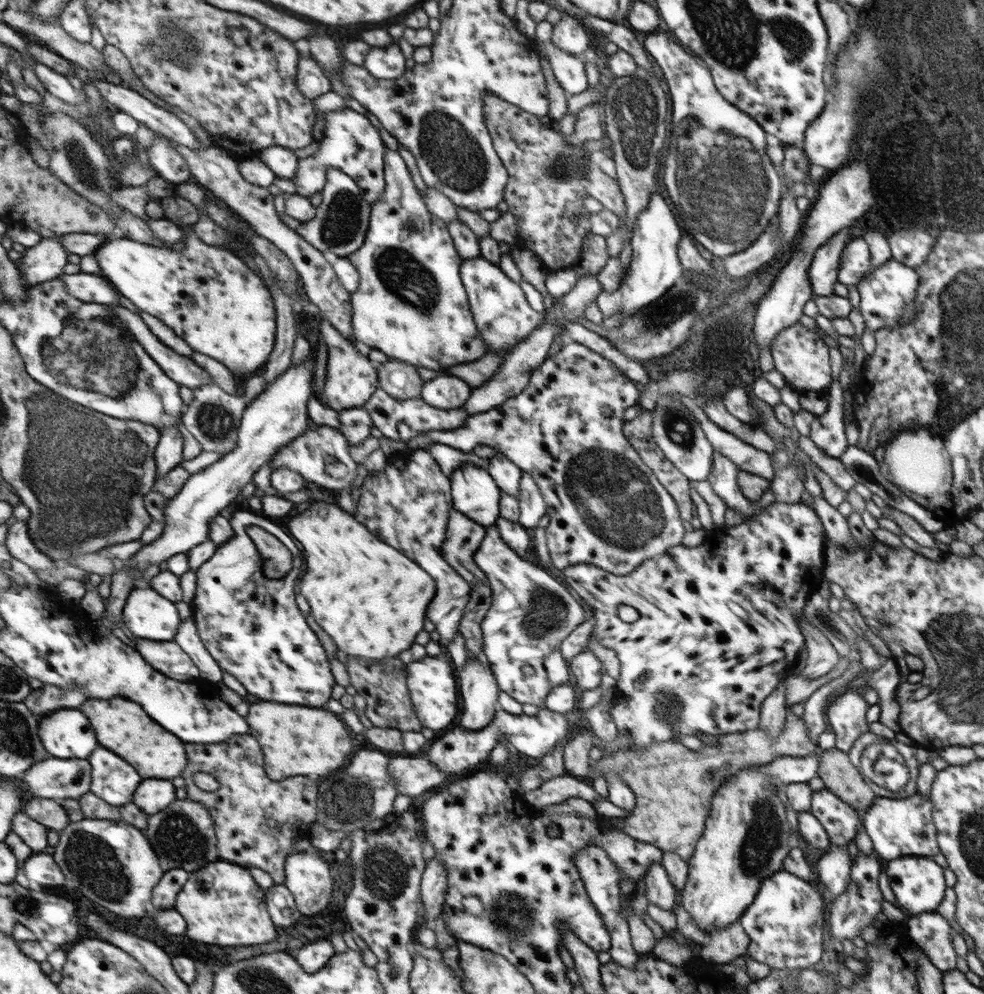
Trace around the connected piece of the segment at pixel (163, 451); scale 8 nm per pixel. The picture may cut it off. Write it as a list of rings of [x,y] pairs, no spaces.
[[[166,426],[161,430],[157,451],[154,452],[158,463],[158,478],[163,478],[183,462],[183,434],[176,426]]]

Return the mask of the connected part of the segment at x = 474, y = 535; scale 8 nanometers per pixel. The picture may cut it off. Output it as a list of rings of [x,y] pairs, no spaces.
[[[453,505],[448,510],[445,542],[441,544],[440,551],[443,560],[466,580],[471,590],[477,583],[487,581],[484,572],[474,561],[474,552],[481,546],[485,532],[483,525],[456,511]]]

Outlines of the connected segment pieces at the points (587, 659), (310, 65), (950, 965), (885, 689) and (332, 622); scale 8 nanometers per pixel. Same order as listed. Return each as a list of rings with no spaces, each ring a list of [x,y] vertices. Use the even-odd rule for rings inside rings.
[[[586,647],[580,653],[569,659],[569,672],[573,685],[579,690],[594,689],[599,686],[599,660]]]
[[[311,54],[300,58],[298,87],[307,98],[313,101],[332,91],[332,80],[329,74]]]
[[[921,912],[905,920],[907,935],[942,973],[955,969],[956,952],[951,944],[953,929],[938,912]]]
[[[887,658],[883,665],[873,671],[867,684],[869,688],[875,690],[878,696],[877,703],[880,708],[878,721],[895,733],[900,730],[898,725],[900,708],[895,698],[898,684],[898,670],[891,658]]]
[[[327,499],[311,504],[307,512],[291,520],[289,528],[307,552],[307,572],[301,582],[300,594],[309,600],[315,620],[333,637],[339,650],[347,655],[379,660],[397,657],[413,644],[415,634],[423,630],[427,604],[436,594],[433,577],[429,578],[409,558],[377,540],[361,524],[357,524],[349,512]]]

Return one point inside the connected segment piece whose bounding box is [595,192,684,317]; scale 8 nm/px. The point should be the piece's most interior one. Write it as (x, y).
(653, 268)

